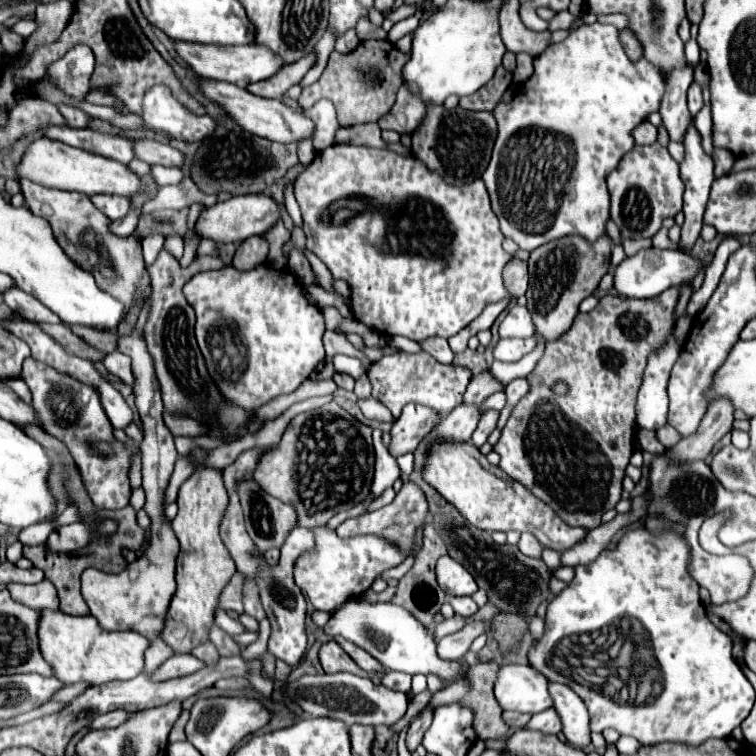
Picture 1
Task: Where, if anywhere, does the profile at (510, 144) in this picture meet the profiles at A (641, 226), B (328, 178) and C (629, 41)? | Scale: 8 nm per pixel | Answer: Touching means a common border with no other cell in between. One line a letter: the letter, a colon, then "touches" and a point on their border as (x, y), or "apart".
A: touches (608, 176)
B: touches (492, 208)
C: touches (624, 48)

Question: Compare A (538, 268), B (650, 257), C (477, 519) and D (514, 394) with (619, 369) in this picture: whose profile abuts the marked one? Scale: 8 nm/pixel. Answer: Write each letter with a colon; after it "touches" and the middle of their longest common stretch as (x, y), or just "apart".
A: touches (565, 331)
B: touches (647, 297)
C: touches (545, 503)
D: touches (518, 402)

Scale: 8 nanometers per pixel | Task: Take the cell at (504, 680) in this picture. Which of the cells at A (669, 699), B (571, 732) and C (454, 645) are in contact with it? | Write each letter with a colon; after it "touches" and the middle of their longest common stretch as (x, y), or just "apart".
A: touches (540, 672)
B: touches (550, 694)
C: apart

